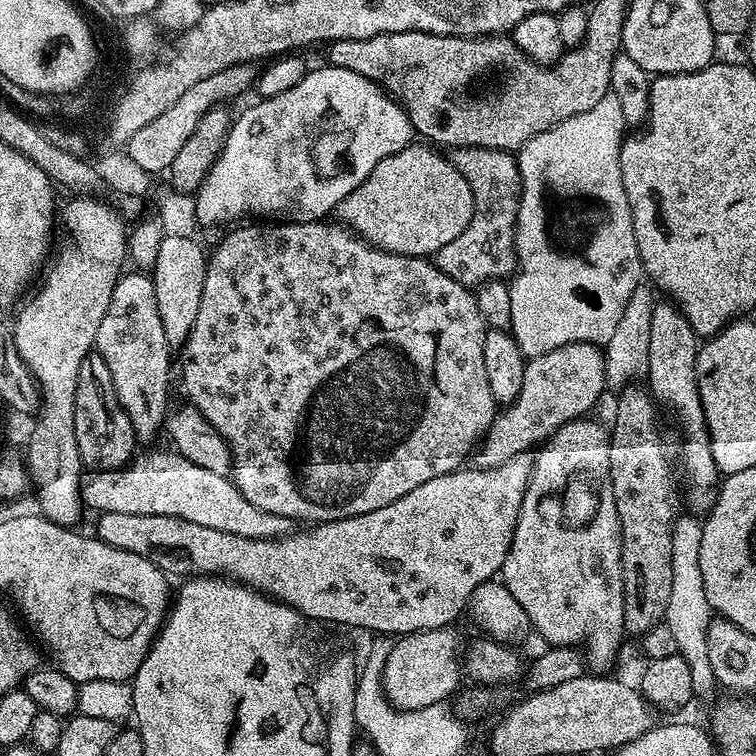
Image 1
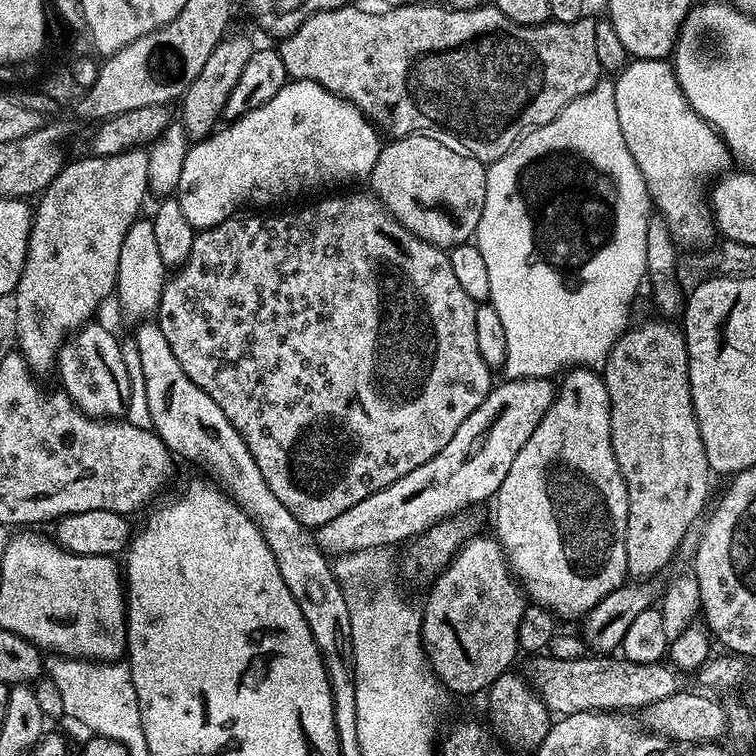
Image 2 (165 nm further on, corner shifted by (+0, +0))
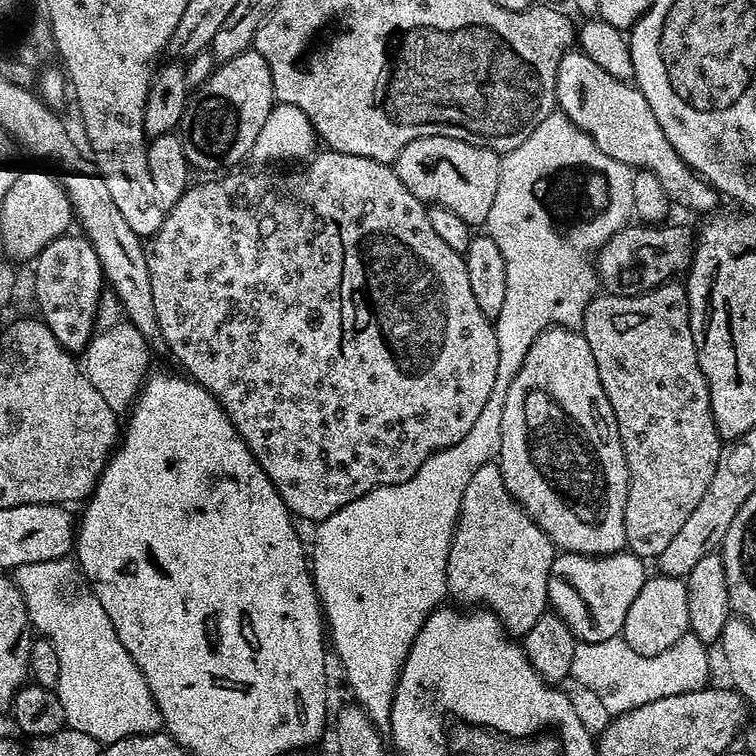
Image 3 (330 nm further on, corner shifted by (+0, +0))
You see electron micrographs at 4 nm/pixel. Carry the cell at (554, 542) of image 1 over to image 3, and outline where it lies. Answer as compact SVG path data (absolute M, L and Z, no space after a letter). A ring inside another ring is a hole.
M553 326L547 328L547 330L542 334L538 334L538 338L530 346L530 350L526 354L526 358L522 362L522 366L514 378L514 382L510 382L510 386L506 390L506 406L502 406L502 438L500 439L498 463L506 490L510 490L510 494L515 500L520 502L520 507L527 512L528 517L530 517L530 519L549 536L560 552L573 552L579 556L609 556L611 552L619 552L625 547L626 526L624 525L624 507L626 506L626 494L628 493L628 467L626 466L626 454L622 450L622 438L618 434L618 422L614 418L614 410L610 406L610 398L606 398L606 390L602 390L602 378L598 378L598 366L594 362L594 354L590 354L590 342L586 342L586 338L579 331Z

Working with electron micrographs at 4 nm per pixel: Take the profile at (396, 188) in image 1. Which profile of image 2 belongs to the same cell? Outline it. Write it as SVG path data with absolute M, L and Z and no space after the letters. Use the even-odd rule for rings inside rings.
M414 135L389 139L381 147L378 162L374 162L371 180L371 191L384 205L384 209L418 238L447 250L455 244L467 244L475 237L478 218L482 218L482 202L486 200L486 168L459 147L434 136Z

